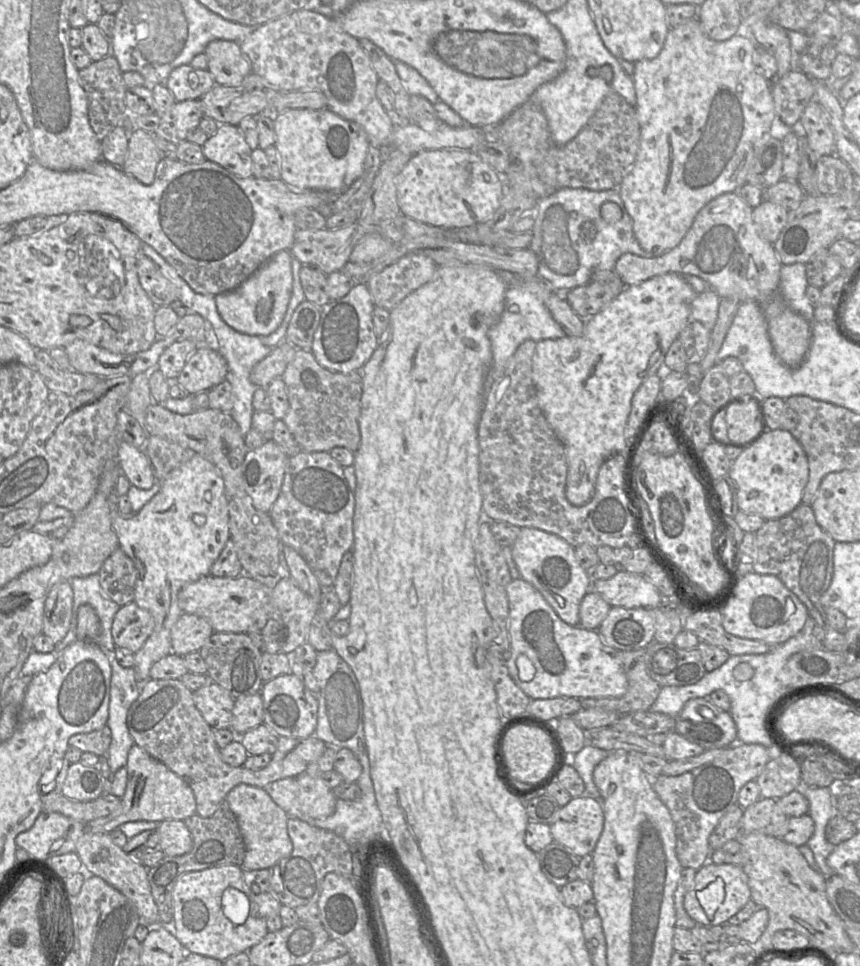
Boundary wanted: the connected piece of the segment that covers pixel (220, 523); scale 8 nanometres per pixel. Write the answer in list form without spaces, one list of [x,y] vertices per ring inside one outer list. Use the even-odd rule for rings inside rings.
[[[196,453],[184,464],[172,470],[162,480],[159,492],[136,513],[122,516],[118,511],[117,496],[114,491],[110,496],[110,515],[119,547],[133,561],[137,570],[134,603],[150,612],[155,621],[151,635],[134,654],[133,668],[141,692],[141,685],[150,679],[152,665],[172,653],[171,630],[183,614],[178,603],[179,591],[187,584],[210,574],[212,565],[230,539],[224,481],[214,464]]]

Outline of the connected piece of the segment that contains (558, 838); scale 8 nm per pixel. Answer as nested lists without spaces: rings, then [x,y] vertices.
[[[584,794],[560,807],[550,831],[554,841],[581,858],[592,854],[603,827],[604,812],[601,805]]]

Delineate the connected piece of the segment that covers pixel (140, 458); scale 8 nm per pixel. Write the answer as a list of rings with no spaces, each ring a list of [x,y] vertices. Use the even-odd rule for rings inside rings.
[[[120,441],[117,463],[121,473],[128,478],[131,485],[143,490],[149,490],[154,485],[154,470],[143,448]]]

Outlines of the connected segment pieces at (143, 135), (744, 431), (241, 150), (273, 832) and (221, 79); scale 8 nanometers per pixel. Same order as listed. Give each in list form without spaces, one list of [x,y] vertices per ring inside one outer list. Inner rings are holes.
[[[134,128],[129,133],[128,152],[121,169],[144,185],[154,181],[157,164],[162,159],[154,134]]]
[[[753,401],[731,405],[726,411],[725,419],[731,442],[746,442],[755,436],[760,428],[758,409]]]
[[[220,124],[217,132],[213,136],[208,137],[202,146],[202,151],[207,160],[222,166],[234,175],[240,178],[248,178],[252,176],[252,150],[246,143],[238,126]]]
[[[239,784],[228,793],[226,801],[237,819],[245,843],[245,857],[241,865],[243,870],[271,869],[282,858],[291,854],[288,815],[263,788]]]
[[[213,40],[207,44],[204,54],[208,62],[207,70],[217,85],[239,86],[251,72],[239,42]]]

